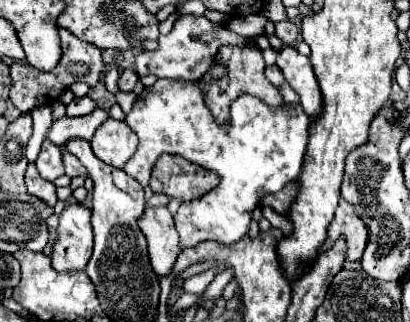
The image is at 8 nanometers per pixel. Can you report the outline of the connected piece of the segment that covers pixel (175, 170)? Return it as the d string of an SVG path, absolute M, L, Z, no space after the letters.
M160 157L152 169L150 187L154 193L166 193L182 201L192 201L218 185L214 171L202 169L184 157Z

